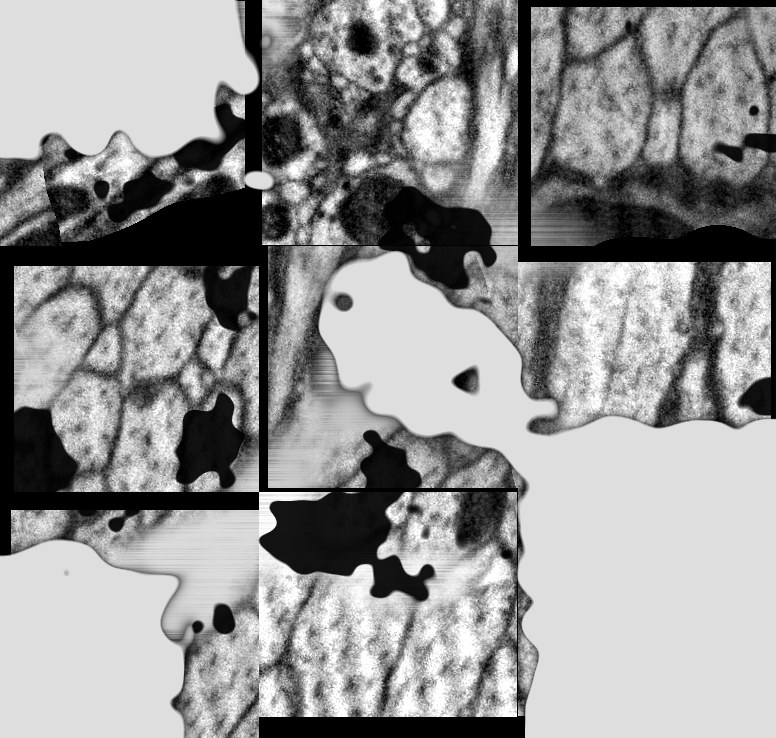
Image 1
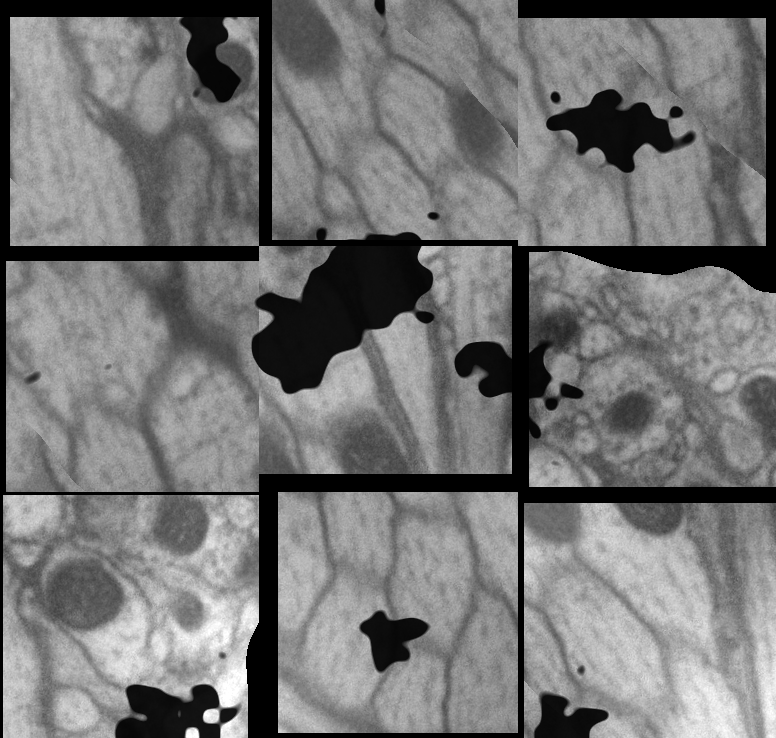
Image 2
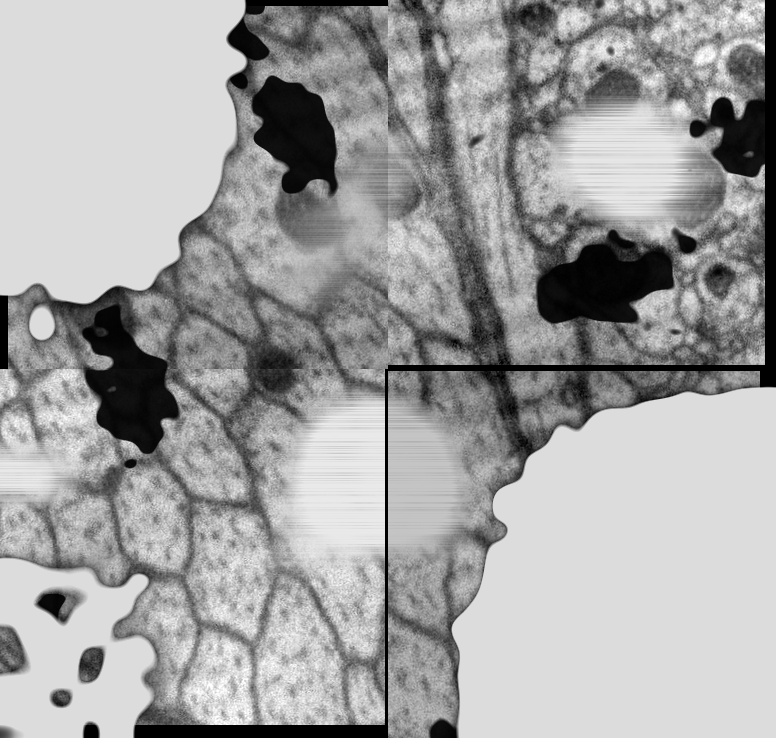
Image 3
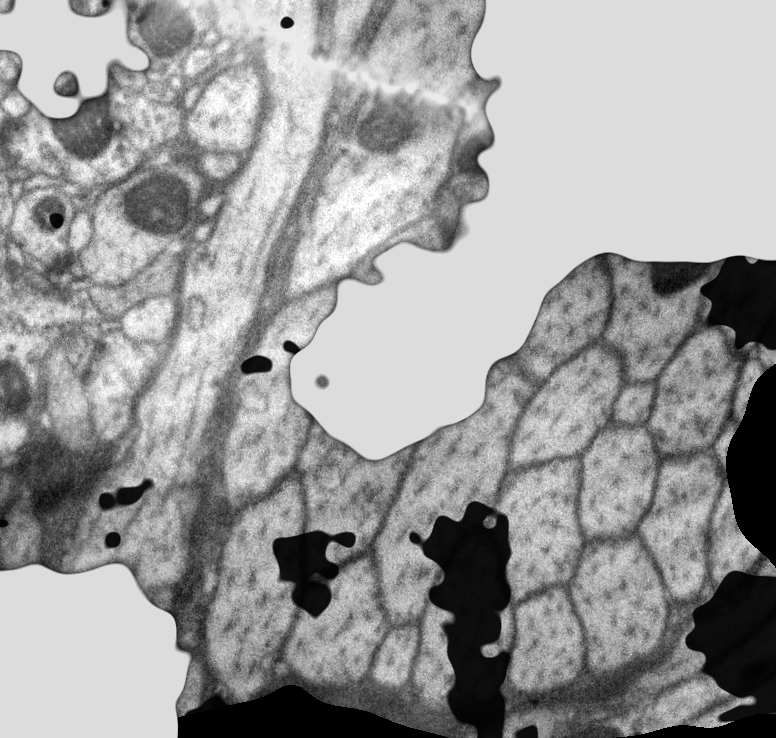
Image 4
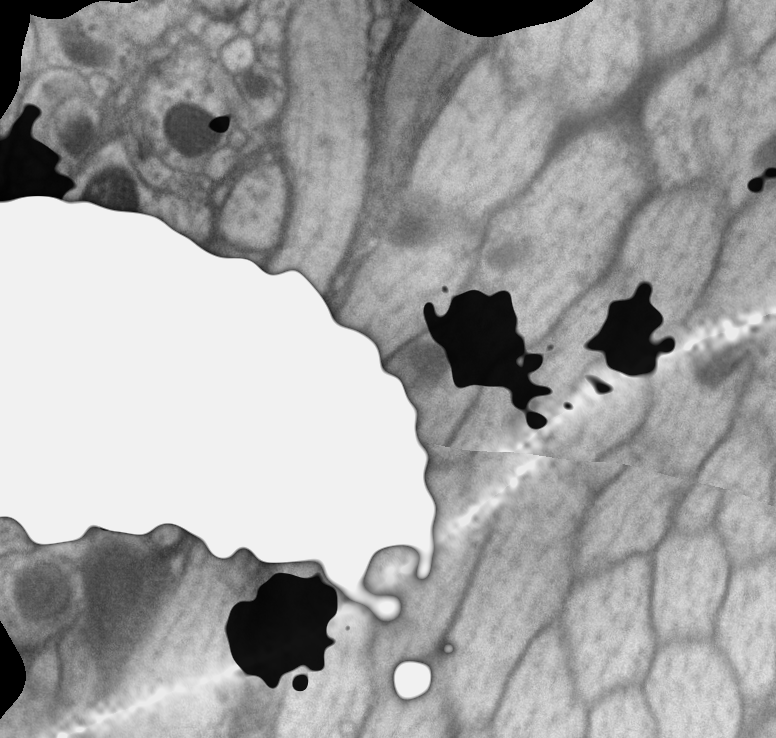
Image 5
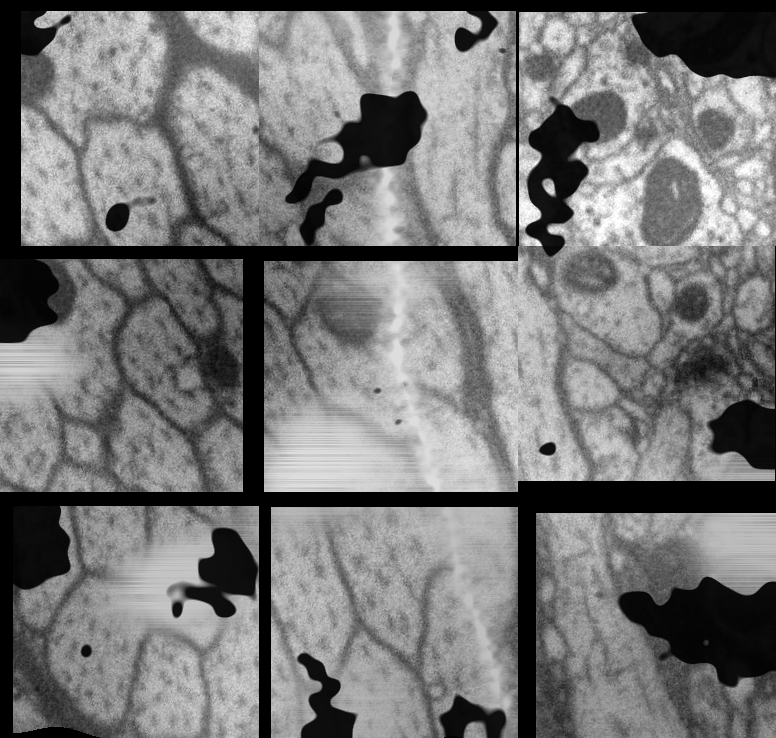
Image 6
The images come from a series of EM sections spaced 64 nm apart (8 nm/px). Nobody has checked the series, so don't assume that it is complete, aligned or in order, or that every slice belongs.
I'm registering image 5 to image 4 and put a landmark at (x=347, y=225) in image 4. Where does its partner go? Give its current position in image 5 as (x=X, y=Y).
(x=376, y=323)

